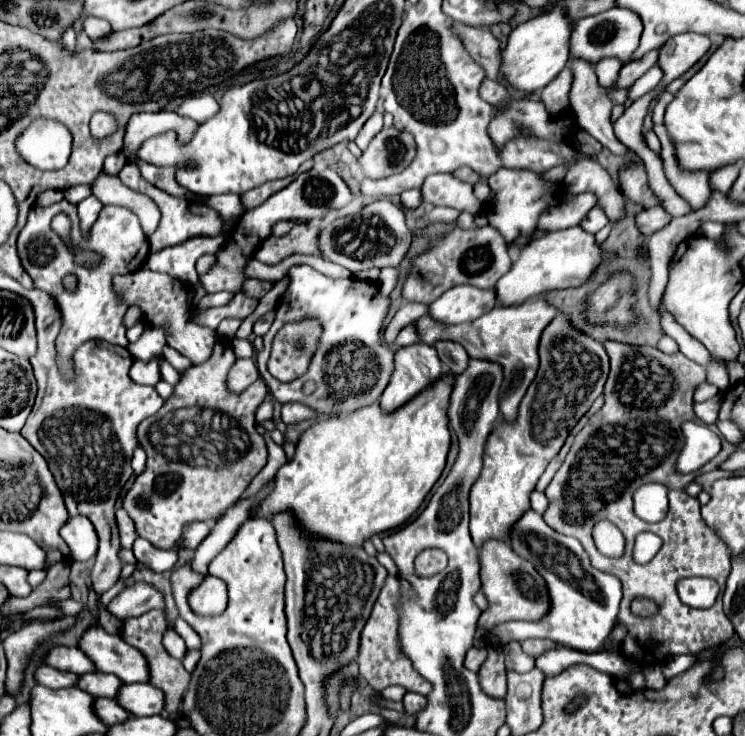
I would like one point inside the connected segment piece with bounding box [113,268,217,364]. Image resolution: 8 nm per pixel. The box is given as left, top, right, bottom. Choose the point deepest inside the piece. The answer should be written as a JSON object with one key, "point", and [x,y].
{"point":[162,299]}

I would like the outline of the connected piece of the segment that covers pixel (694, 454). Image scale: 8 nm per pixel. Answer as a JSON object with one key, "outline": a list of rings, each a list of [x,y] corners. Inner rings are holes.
{"outline":[[[685,422],[683,424],[685,446],[677,458],[675,470],[681,474],[689,474],[699,470],[709,458],[713,458],[721,450],[721,440],[715,432],[711,432],[705,424]]]}

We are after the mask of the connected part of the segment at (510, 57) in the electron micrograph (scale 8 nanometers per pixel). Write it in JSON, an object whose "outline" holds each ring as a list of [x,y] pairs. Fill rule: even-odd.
{"outline":[[[555,8],[549,14],[541,14],[537,18],[531,18],[525,24],[519,24],[509,34],[505,48],[501,52],[501,78],[505,84],[513,86],[515,90],[523,92],[539,92],[543,90],[551,80],[557,78],[557,74],[565,68],[569,60],[569,36],[571,36],[573,24],[565,18],[561,8]]]}

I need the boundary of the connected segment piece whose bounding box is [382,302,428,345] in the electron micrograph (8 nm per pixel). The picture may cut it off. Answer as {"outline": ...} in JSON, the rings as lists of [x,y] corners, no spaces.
{"outline":[[[416,302],[399,309],[384,329],[382,342],[386,345],[392,344],[401,328],[413,323],[417,318],[426,314],[427,311],[427,306]]]}

